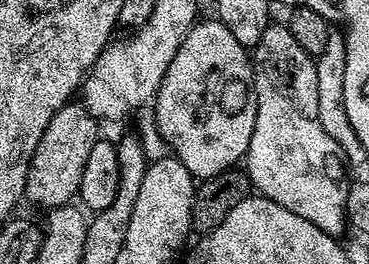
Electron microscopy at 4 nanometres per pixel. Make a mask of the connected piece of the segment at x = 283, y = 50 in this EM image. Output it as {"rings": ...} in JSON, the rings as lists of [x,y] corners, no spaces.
{"rings":[[[272,22],[261,34],[261,42],[254,46],[253,67],[257,118],[245,157],[245,171],[252,189],[277,202],[277,206],[301,214],[305,222],[313,222],[325,234],[342,237],[343,228],[345,232],[348,227],[345,206],[348,169],[339,143],[325,134],[325,126],[319,121],[315,60],[297,46],[297,38],[293,38],[286,23]]]}

